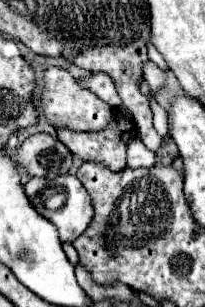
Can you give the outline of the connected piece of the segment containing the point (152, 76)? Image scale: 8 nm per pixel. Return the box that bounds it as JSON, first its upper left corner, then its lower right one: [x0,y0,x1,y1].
[144,59,166,95]

